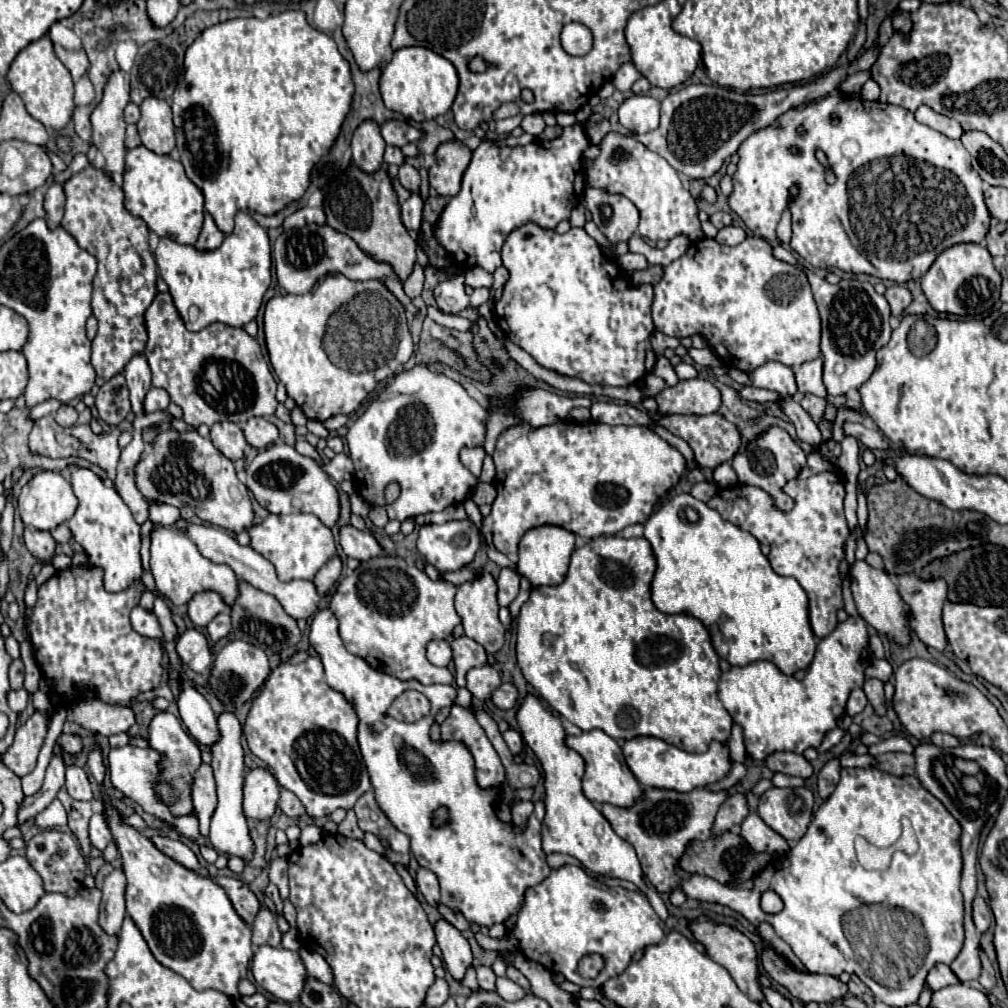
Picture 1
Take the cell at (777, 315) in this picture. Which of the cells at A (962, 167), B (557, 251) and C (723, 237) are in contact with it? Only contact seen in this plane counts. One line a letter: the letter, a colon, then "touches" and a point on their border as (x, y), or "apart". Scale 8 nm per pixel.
A: touches (762, 238)
B: touches (650, 309)
C: touches (728, 244)

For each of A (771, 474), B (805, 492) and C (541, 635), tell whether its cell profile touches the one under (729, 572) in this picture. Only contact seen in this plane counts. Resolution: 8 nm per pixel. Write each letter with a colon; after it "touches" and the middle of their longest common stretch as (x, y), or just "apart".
A: apart
B: touches (801, 588)
C: touches (675, 613)

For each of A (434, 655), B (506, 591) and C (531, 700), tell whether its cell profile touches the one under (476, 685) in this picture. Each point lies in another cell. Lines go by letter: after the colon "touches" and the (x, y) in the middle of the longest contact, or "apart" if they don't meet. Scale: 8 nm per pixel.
A: apart
B: apart
C: apart

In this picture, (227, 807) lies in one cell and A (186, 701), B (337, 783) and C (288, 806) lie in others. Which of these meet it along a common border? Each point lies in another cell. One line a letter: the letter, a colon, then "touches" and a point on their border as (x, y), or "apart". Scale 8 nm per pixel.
A: touches (218, 733)
B: touches (242, 733)
C: apart

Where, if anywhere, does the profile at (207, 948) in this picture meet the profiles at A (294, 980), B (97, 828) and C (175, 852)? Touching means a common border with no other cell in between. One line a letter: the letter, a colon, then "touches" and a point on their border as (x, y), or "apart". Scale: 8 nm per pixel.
A: touches (250, 962)
B: touches (108, 824)
C: touches (176, 860)

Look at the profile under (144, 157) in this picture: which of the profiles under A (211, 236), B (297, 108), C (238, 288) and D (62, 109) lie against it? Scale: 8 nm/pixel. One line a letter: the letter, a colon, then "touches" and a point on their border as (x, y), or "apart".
A: touches (201, 228)
B: touches (192, 182)
C: touches (176, 242)
D: apart

